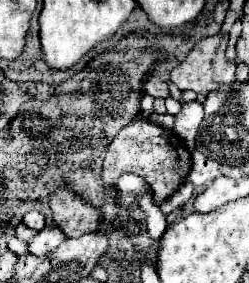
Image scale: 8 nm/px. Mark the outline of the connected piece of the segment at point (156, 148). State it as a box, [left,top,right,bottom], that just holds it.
[103,119,191,205]

